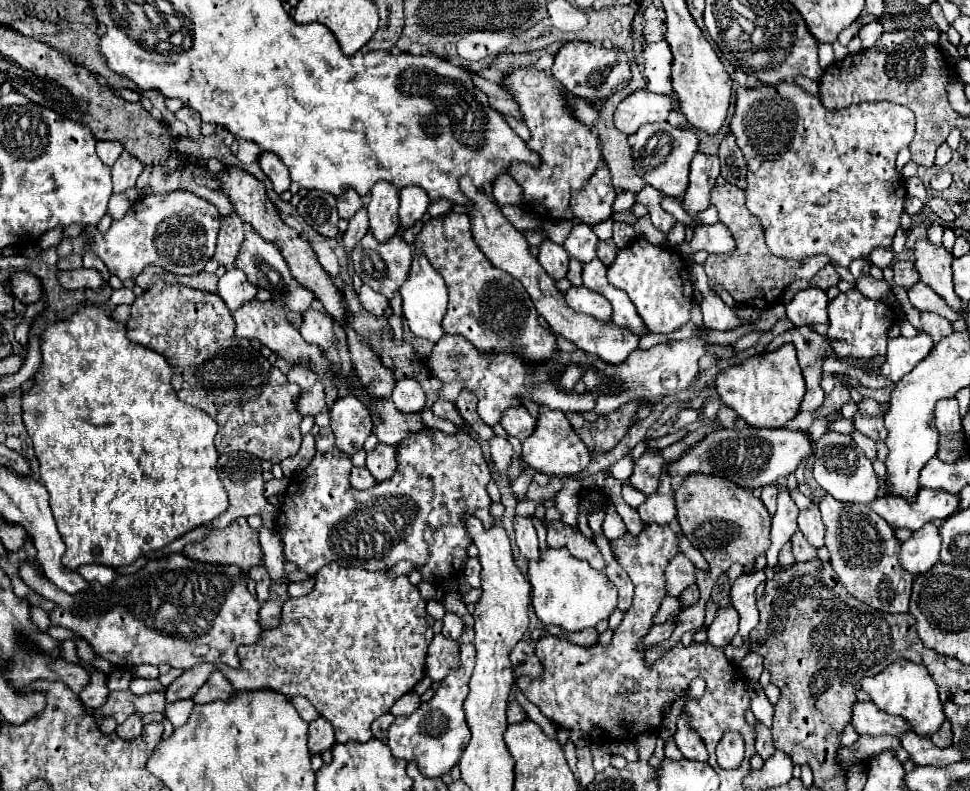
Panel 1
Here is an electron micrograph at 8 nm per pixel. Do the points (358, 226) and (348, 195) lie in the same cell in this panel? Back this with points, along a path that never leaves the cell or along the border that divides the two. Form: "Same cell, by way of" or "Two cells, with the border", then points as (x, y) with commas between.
Two cells, with the border (348, 220), (351, 219), (351, 217), (353, 217), (353, 215), (355, 215), (357, 211), (360, 211), (361, 207), (365, 206)

